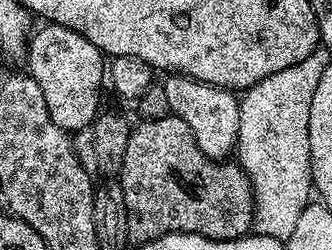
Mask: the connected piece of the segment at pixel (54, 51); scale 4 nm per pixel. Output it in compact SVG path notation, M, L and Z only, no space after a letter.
M55 24L41 25L41 30L31 35L26 46L28 58L27 73L42 88L42 96L46 96L46 108L50 112L50 120L58 124L65 132L77 132L91 127L101 113L100 89L106 86L106 58L105 55L90 40L86 40L78 32L65 26Z

